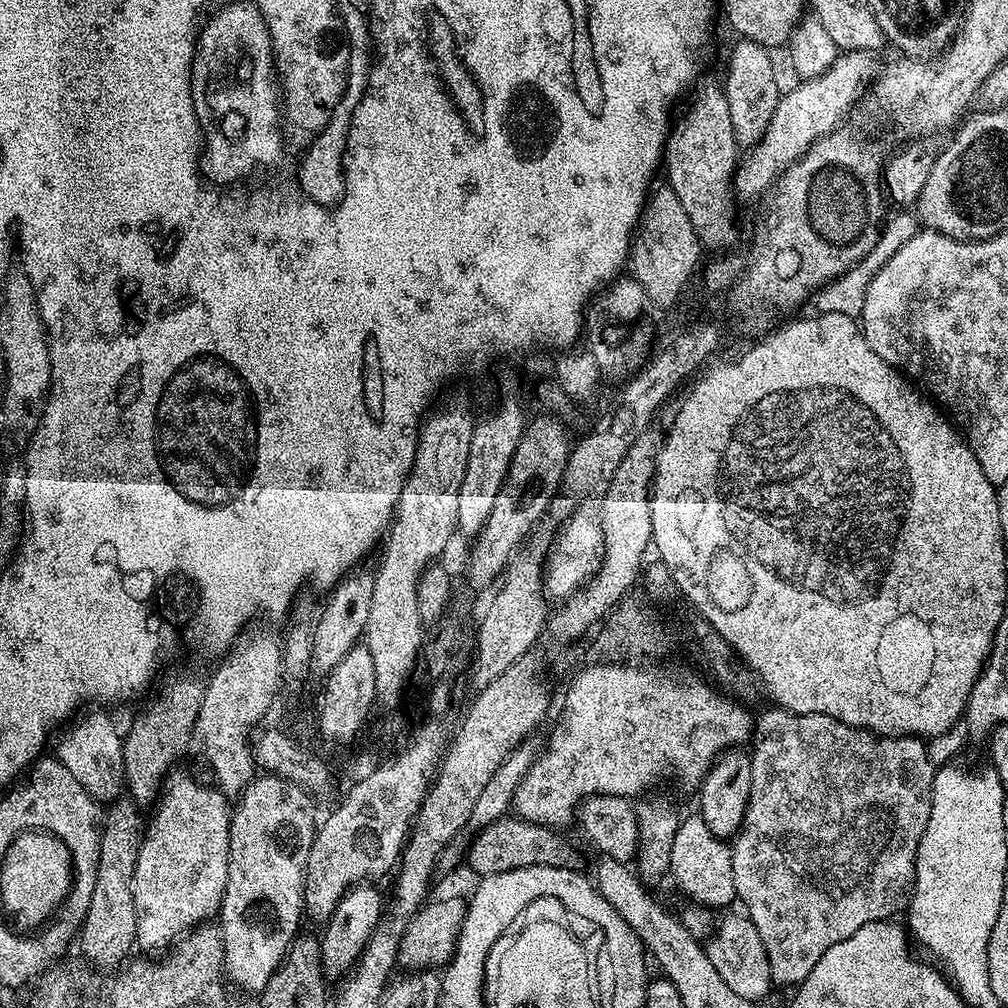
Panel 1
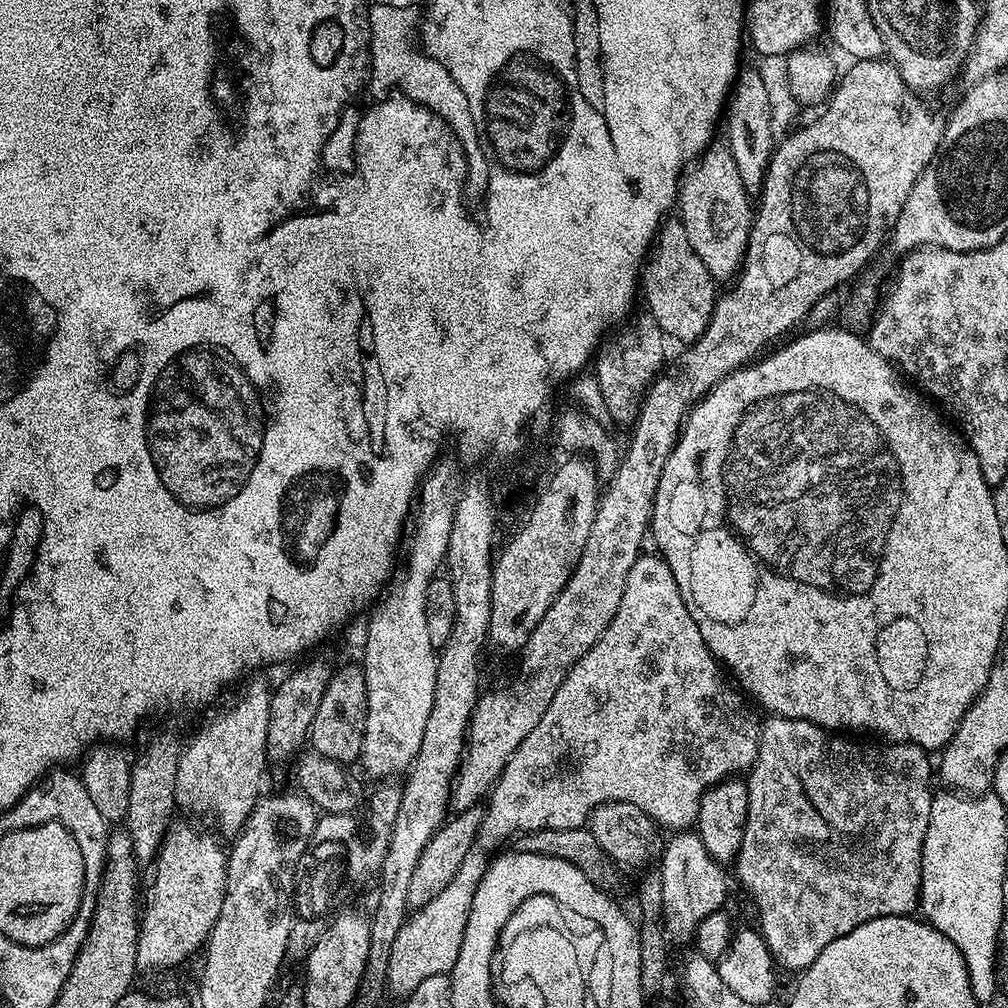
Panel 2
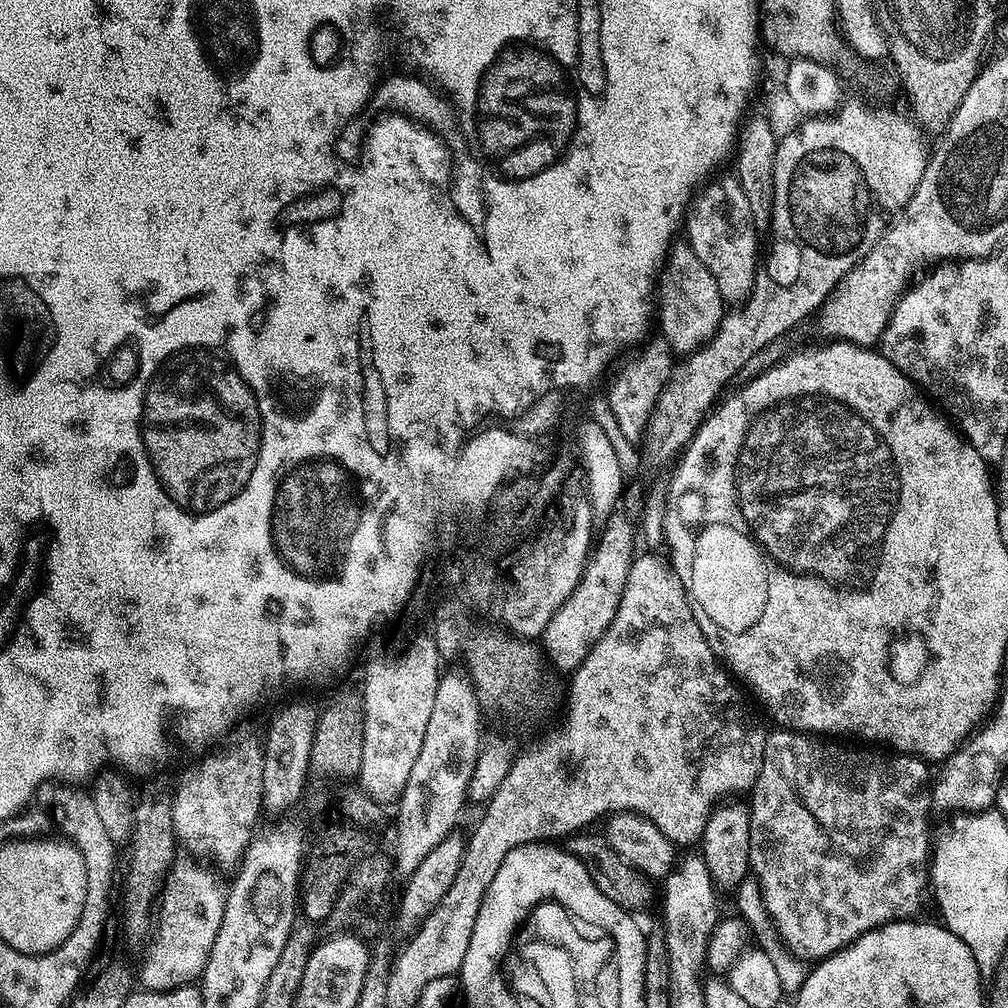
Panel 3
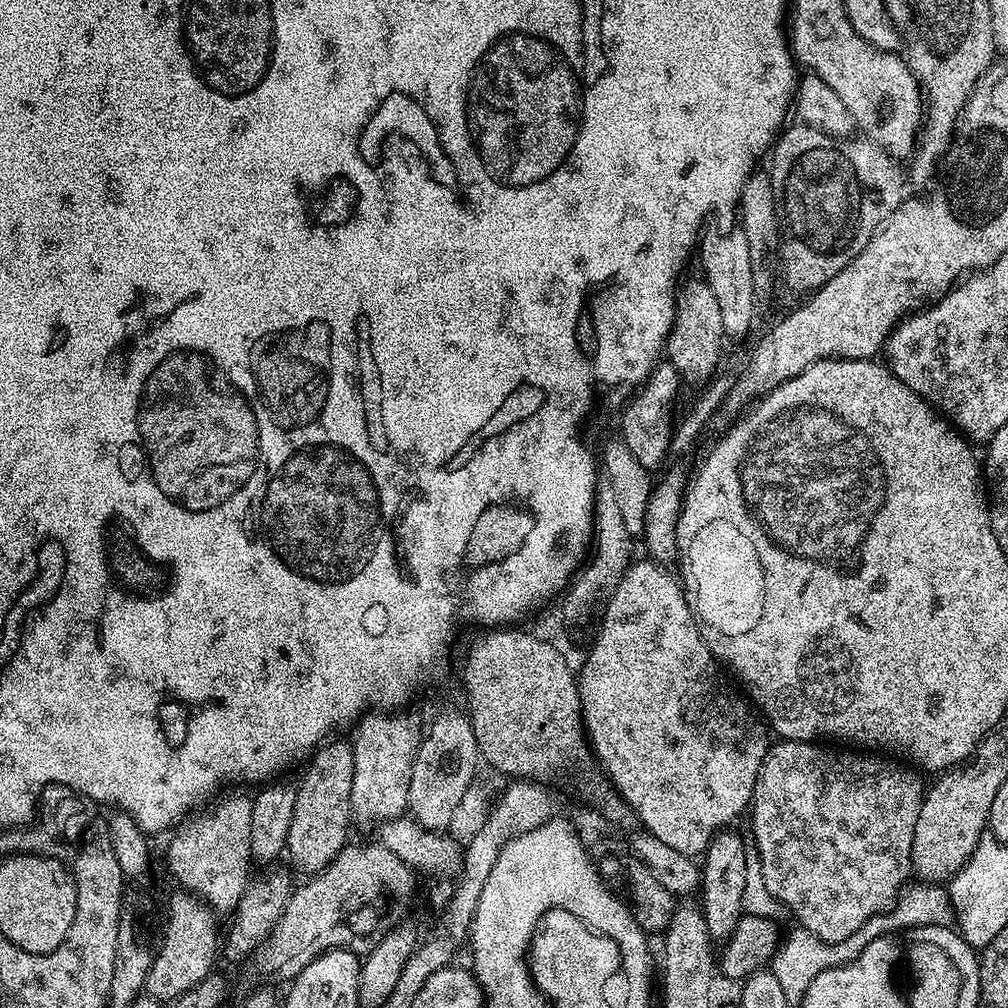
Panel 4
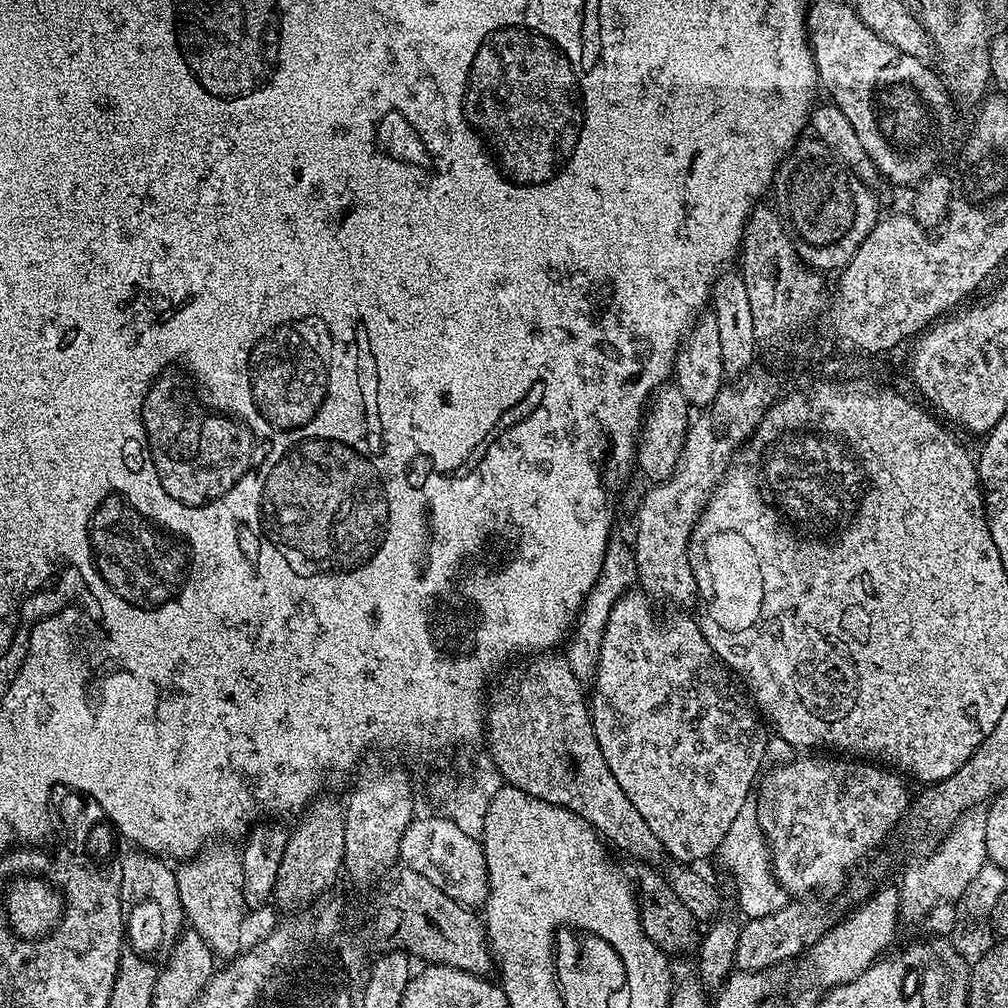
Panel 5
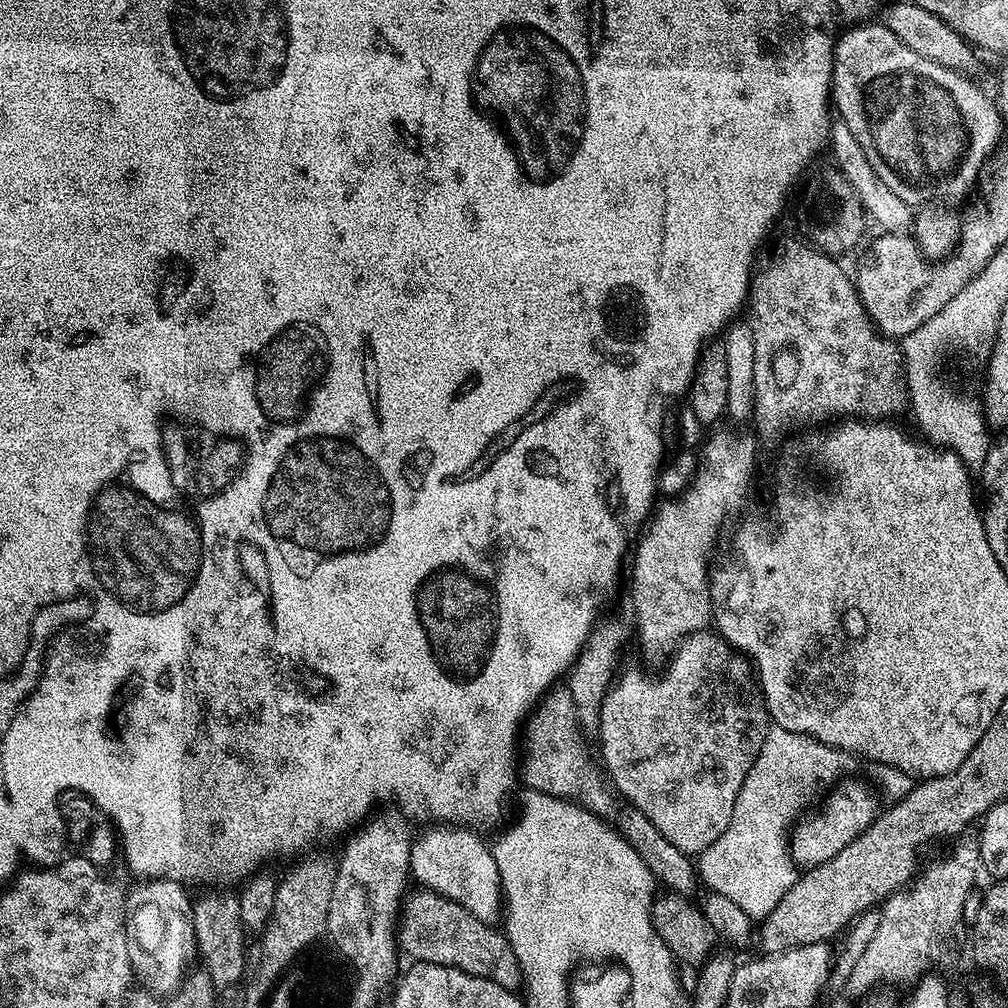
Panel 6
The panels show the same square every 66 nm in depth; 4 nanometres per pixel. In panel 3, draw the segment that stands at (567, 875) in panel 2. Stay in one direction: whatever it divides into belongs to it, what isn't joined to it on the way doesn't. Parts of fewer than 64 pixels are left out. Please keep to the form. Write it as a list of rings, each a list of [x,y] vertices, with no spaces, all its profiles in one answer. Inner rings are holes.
[[[552,842],[523,844],[502,858],[502,866],[498,866],[498,874],[494,874],[494,882],[490,882],[482,898],[478,918],[474,921],[474,934],[470,934],[470,944],[474,944],[474,950],[478,950],[478,946],[484,948],[486,972],[492,978],[492,986],[500,986],[506,980],[502,965],[512,947],[512,941],[520,931],[521,924],[546,900],[562,904],[570,913],[576,908],[584,908],[584,919],[587,916],[600,916],[600,930],[610,934],[611,938],[624,938],[618,924],[614,924],[620,907],[610,902],[610,898],[606,898],[598,886],[594,886],[586,866],[582,866],[582,862],[567,847]]]

